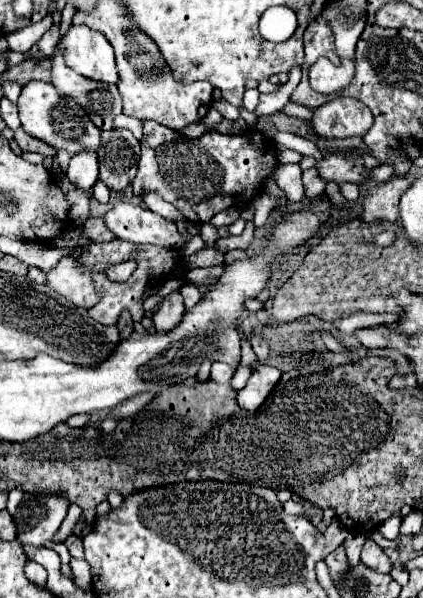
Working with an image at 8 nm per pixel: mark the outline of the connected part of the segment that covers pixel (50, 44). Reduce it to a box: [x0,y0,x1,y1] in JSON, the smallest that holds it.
[39,24,61,56]

